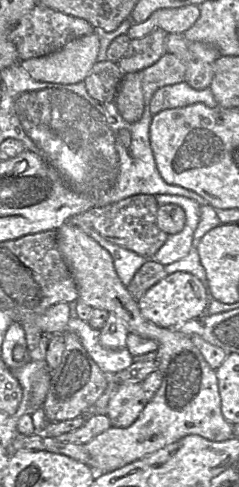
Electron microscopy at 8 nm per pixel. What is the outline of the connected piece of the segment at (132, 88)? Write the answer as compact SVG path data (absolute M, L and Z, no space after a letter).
M138 72L124 74L115 97L120 115L128 122L137 122L144 112L144 95Z

